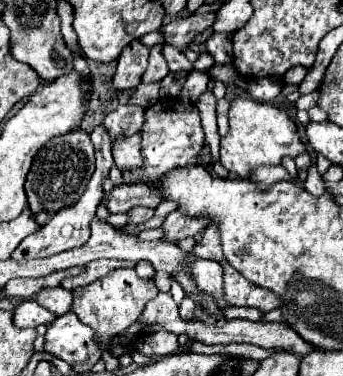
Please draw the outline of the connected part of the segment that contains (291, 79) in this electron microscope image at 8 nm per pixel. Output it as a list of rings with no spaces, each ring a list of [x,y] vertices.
[[[301,65],[291,67],[291,69],[283,75],[283,83],[287,83],[287,85],[299,85],[305,75],[307,75],[307,69],[305,69],[305,67],[301,67]]]

